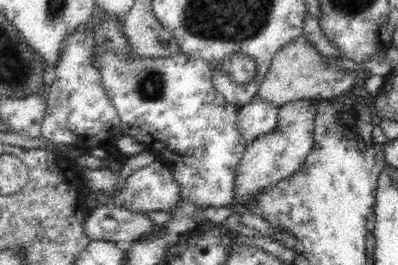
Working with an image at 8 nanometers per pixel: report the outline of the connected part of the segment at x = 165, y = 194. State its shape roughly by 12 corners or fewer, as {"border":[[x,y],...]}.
{"border":[[160,160],[115,192],[114,204],[138,213],[169,211],[180,185]]}

